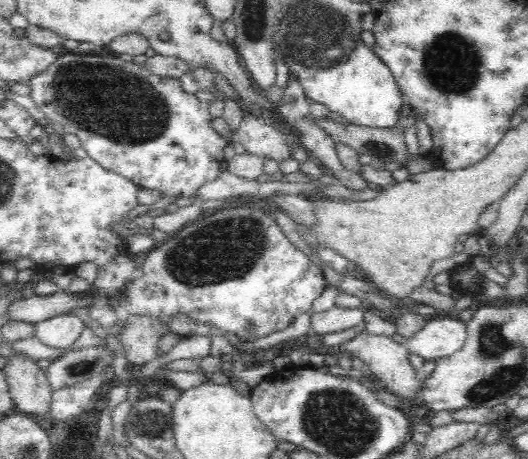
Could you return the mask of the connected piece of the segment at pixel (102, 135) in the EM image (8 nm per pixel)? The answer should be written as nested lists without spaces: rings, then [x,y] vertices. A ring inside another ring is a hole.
[[[62,53],[45,71],[27,79],[29,97],[52,123],[61,123],[63,131],[75,134],[94,159],[141,189],[157,189],[165,197],[193,197],[205,183],[221,173],[225,139],[211,128],[206,103],[185,93],[179,79],[168,79],[148,72],[143,65],[125,63],[115,57]]]

